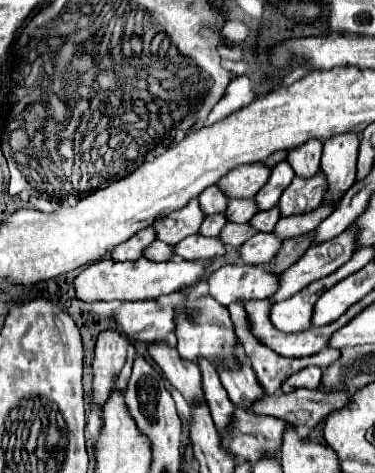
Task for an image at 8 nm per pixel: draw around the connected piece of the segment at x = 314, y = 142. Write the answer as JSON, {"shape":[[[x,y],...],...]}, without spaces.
{"shape":[[[317,138],[305,142],[303,146],[291,148],[287,154],[287,162],[293,166],[297,176],[313,176],[319,170],[319,160],[323,154],[323,144]]]}

